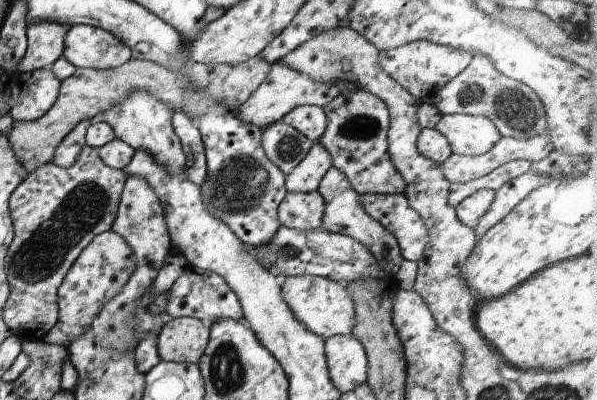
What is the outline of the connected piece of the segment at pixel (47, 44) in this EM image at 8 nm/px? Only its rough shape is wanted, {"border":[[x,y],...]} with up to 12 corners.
{"border":[[40,21],[26,27],[17,72],[50,68],[64,55],[71,25]]}

